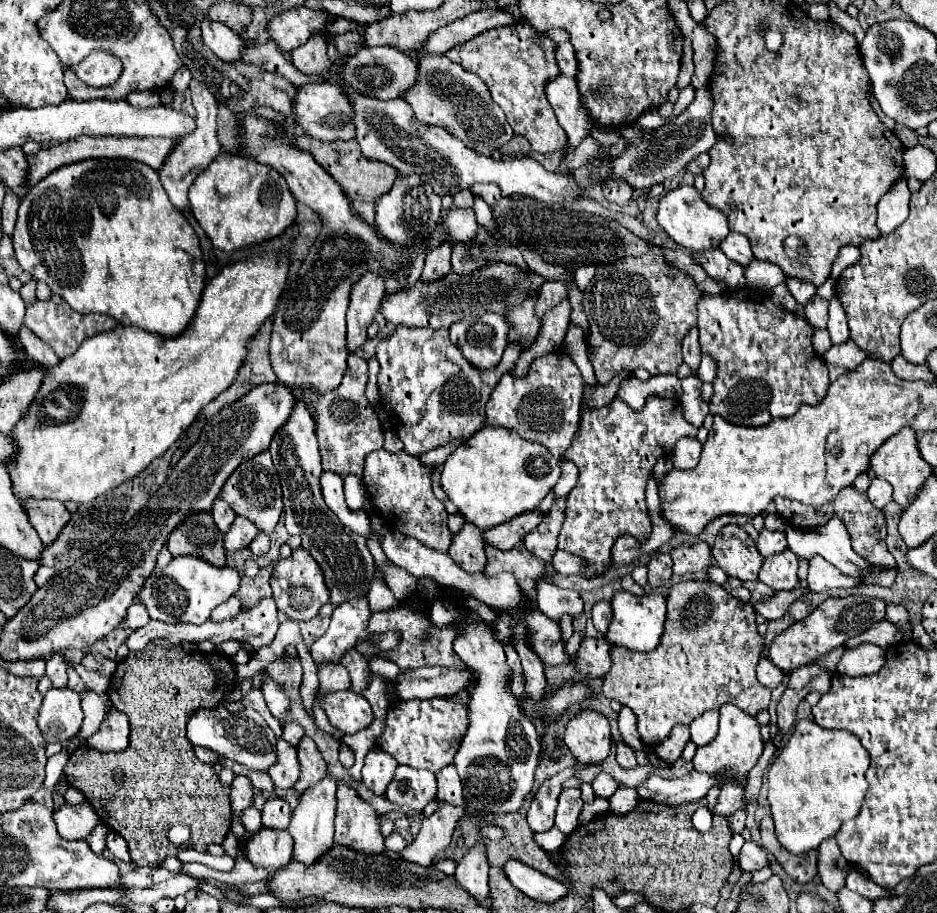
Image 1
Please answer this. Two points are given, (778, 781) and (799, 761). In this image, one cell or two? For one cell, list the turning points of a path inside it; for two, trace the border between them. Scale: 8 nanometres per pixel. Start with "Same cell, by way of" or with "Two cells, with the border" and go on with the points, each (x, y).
Same cell, by way of (786, 770)

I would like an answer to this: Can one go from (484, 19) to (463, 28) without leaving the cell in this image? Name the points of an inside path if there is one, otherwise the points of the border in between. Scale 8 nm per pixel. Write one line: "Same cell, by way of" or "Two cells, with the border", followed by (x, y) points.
Same cell, by way of (474, 31)

